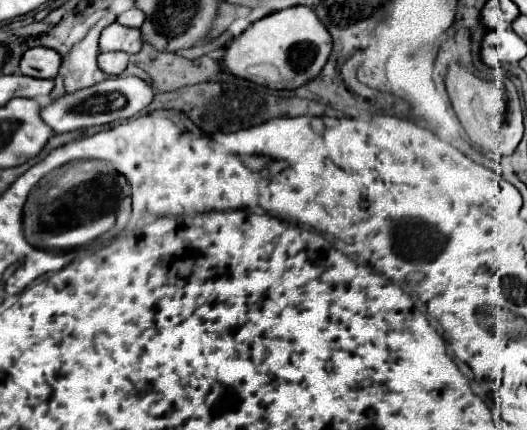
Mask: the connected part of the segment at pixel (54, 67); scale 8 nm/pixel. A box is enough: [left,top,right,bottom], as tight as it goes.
[21,48,61,78]

